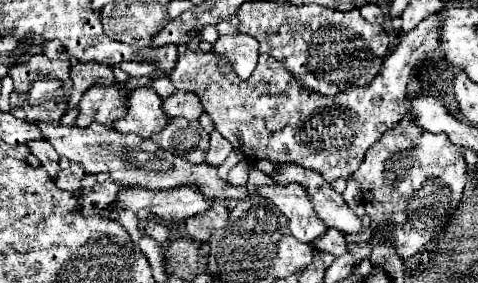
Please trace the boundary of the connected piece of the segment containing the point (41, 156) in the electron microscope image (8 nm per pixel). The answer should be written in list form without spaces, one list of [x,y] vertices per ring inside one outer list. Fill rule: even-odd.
[[[40,139],[40,141],[32,141],[28,143],[32,155],[42,163],[42,167],[48,171],[49,175],[57,175],[60,171],[59,167],[59,155],[52,149],[52,145],[48,145],[48,141]]]

